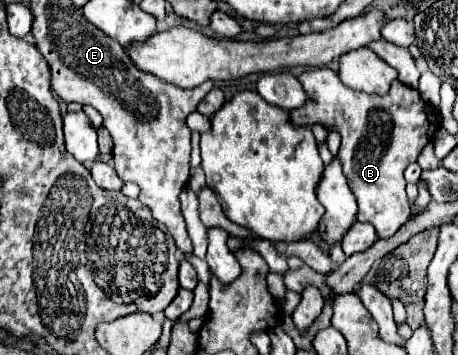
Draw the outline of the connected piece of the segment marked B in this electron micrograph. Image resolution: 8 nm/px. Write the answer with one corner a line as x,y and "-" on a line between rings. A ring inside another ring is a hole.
328,67
308,69
298,75
298,81
306,91
306,103
288,111
290,123
296,127
324,125
328,131
340,133
340,163
350,191
358,201
356,219
372,223
378,237
392,237
410,213
404,169
416,161
418,153
434,137
438,129
438,111
428,103
422,103
418,91
398,79
384,97
346,87
338,73
-
374,109
386,109
386,121
374,125
374,117
370,117
-
432,119
436,119
436,127

